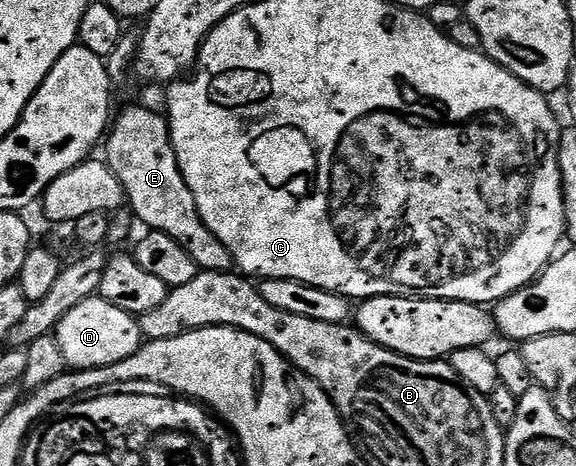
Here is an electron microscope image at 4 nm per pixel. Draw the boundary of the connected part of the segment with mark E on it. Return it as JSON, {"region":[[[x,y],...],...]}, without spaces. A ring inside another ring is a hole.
{"region":[[[141,106],[128,108],[117,120],[115,117],[111,121],[110,131],[102,144],[103,148],[102,156],[108,169],[118,178],[118,182],[122,182],[127,207],[132,207],[133,214],[145,224],[145,229],[174,238],[174,242],[178,242],[182,250],[186,250],[186,254],[194,258],[197,269],[205,272],[227,272],[233,267],[232,255],[226,250],[226,246],[222,246],[222,242],[218,242],[218,238],[214,238],[214,234],[204,225],[198,214],[194,194],[190,194],[190,186],[186,186],[186,178],[180,173],[172,145],[172,135],[168,132],[165,117],[151,113]]]}

